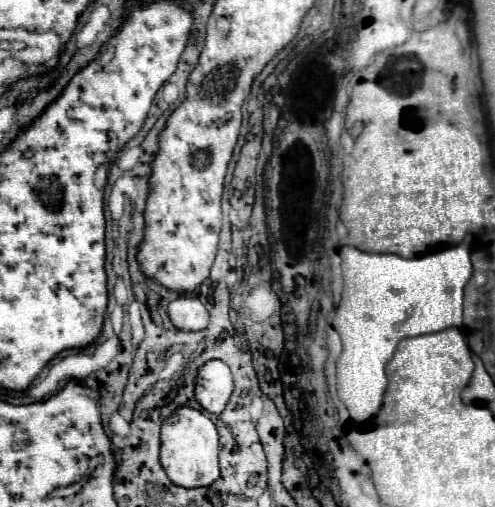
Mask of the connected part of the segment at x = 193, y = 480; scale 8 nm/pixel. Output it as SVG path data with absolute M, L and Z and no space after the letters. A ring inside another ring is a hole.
M178 409L162 423L160 463L172 483L180 487L208 487L220 477L218 431L214 423L194 409Z

